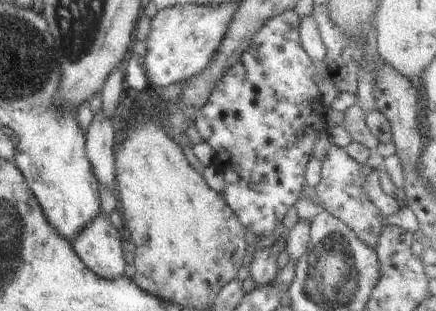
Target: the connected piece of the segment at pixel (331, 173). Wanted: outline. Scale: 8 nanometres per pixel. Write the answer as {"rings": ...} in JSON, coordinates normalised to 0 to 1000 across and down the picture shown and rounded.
{"rings":[[[761,463],[741,514],[736,579],[722,611],[736,643],[734,669],[778,701],[856,801],[885,720],[876,723],[878,688],[849,650],[833,608],[833,579],[851,547],[842,527],[819,524],[789,476]]]}

